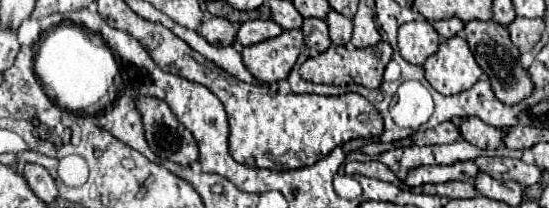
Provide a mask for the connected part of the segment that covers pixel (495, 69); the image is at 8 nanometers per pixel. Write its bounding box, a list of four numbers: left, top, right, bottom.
[463,19,533,105]

